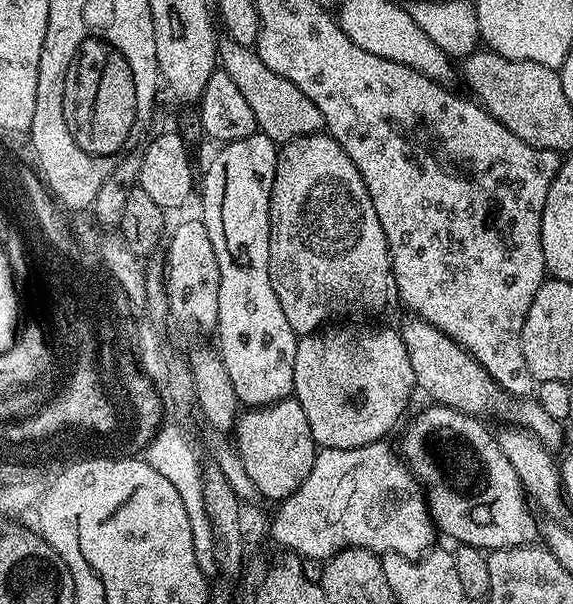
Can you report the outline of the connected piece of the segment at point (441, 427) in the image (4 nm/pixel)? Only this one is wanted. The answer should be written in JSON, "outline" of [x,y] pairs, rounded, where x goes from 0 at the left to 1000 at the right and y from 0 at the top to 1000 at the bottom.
{"outline":[[[750,667],[714,704],[709,700],[707,724],[696,735],[696,748],[710,763],[716,781],[728,790],[749,838],[757,869],[798,894],[799,902],[818,901],[824,907],[859,911],[897,907],[908,901],[927,901],[941,887],[941,861],[930,856],[932,843],[920,826],[892,765],[871,745],[871,732],[845,694],[817,689],[792,675]]]}

